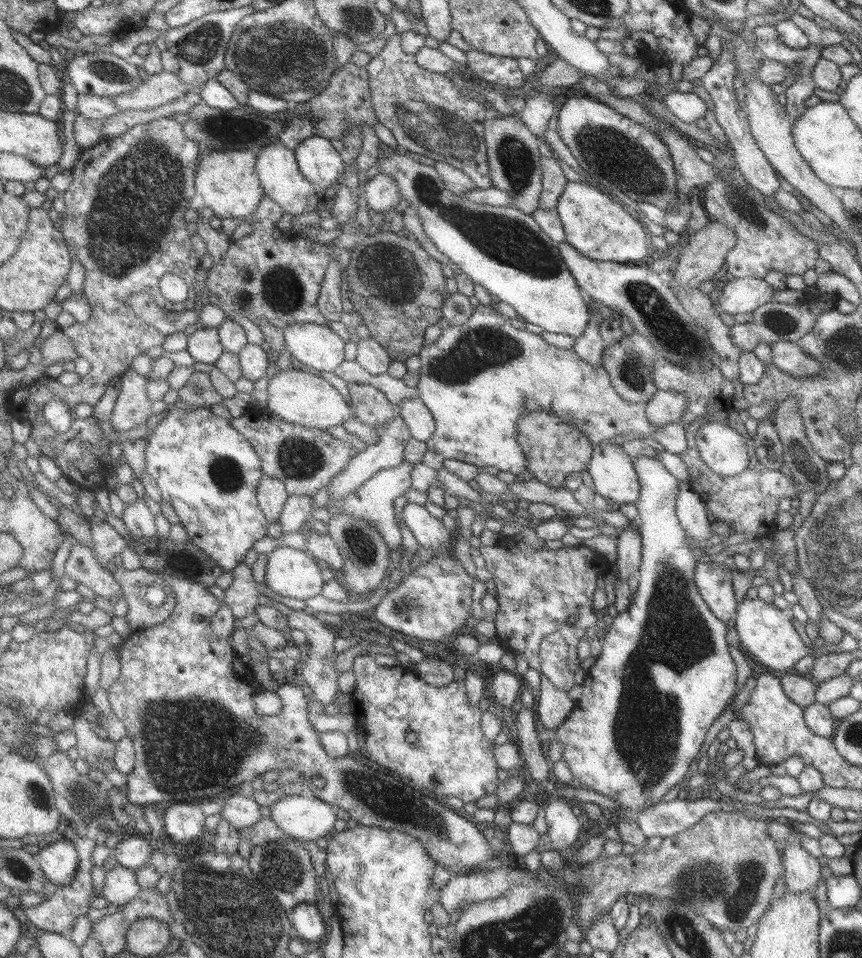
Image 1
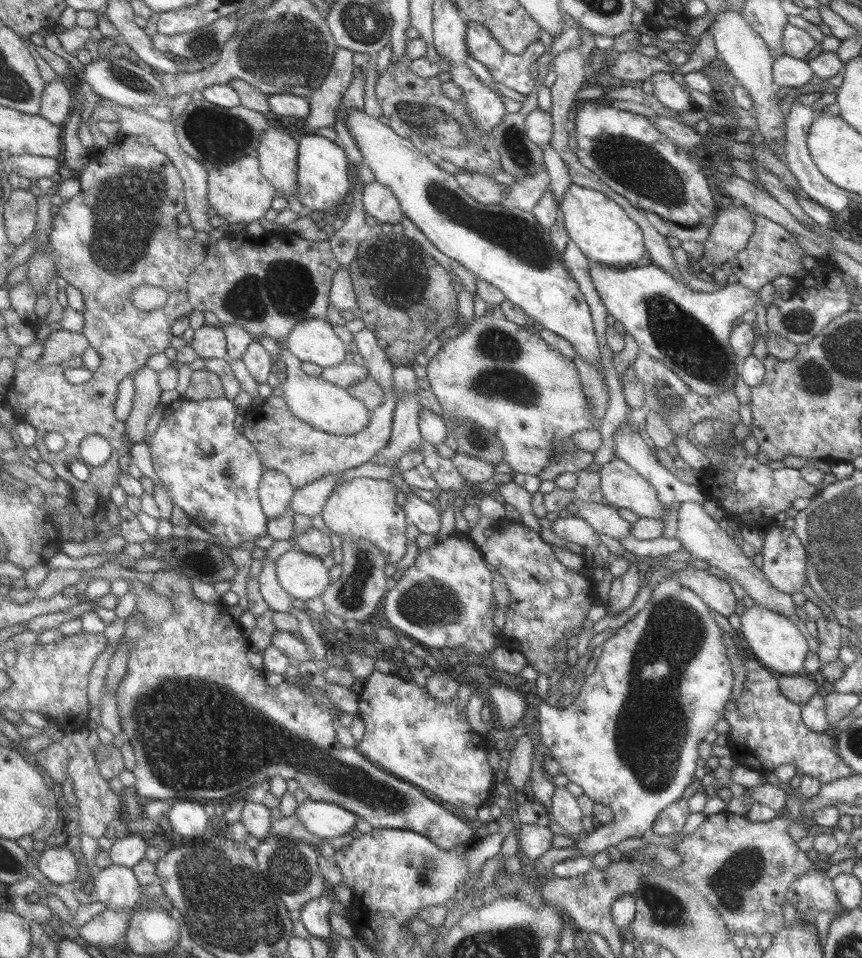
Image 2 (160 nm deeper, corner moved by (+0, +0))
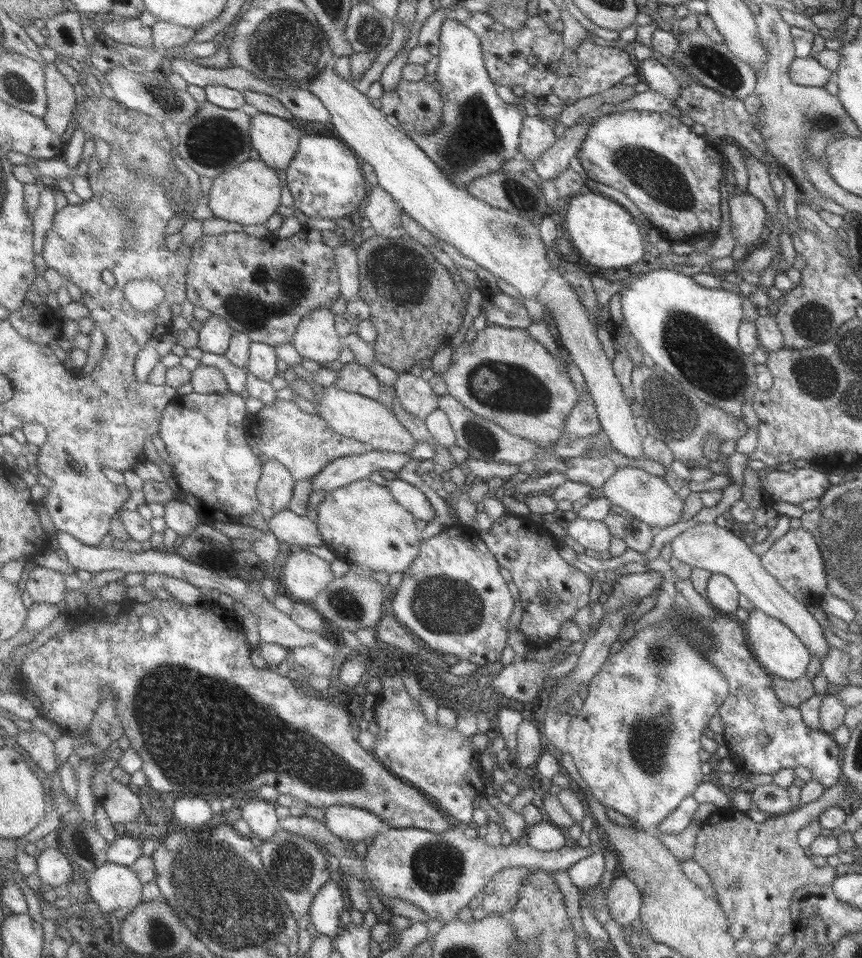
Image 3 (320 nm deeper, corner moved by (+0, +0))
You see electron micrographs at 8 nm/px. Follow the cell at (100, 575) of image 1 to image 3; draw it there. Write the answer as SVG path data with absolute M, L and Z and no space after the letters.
M34 566L29 573L25 590L36 603L59 604L68 590L65 587L65 574Z

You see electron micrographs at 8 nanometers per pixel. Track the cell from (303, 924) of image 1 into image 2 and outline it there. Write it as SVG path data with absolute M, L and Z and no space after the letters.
M326 894L315 900L311 900L302 910L301 922L311 936L332 941L331 935L331 910L333 910L333 900Z

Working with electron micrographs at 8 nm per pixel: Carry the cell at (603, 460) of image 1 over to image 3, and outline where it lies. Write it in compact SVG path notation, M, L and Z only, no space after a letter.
M629 465L623 468L617 467L615 472L603 482L601 496L653 530L675 524L681 518L681 510L683 510L683 501L662 477L650 475L642 469Z

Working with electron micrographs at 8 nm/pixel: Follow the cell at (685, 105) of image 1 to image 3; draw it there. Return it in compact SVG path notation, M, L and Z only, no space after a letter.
M653 57L645 58L636 63L639 78L649 89L662 94L664 97L673 99L678 95L679 85L675 77L659 60Z

